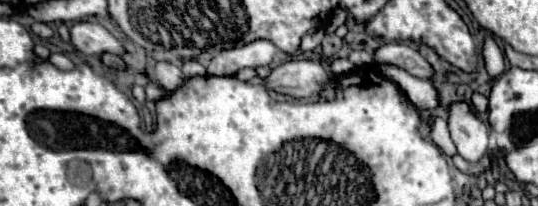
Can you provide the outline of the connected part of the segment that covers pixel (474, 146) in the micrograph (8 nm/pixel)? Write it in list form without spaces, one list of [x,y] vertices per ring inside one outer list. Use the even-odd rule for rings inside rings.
[[[455,102],[449,110],[449,130],[459,156],[469,162],[479,162],[483,156],[487,156],[489,150],[485,124],[471,112],[469,104],[465,102]]]

